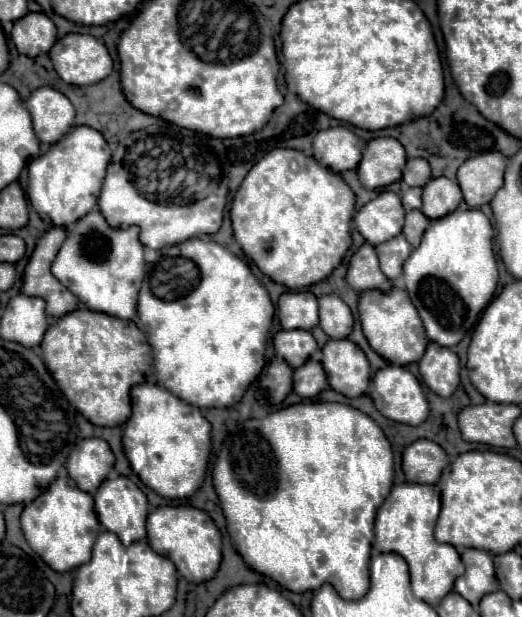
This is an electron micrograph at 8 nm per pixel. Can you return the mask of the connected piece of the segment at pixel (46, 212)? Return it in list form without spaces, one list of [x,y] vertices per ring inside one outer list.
[[[88,126],[72,128],[60,142],[56,142],[46,154],[30,162],[28,174],[28,198],[32,208],[46,224],[72,224],[86,216],[100,196],[100,188],[110,164],[110,148],[104,136]]]

